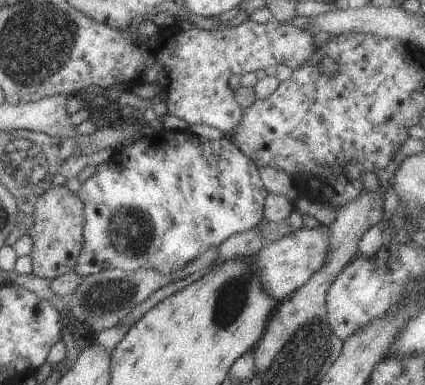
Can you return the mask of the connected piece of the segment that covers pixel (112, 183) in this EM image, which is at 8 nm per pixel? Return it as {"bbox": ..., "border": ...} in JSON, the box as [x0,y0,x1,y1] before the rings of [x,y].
{"bbox":[71,129,268,278],"border":[[[161,129],[151,137],[115,149],[107,161],[94,167],[94,173],[80,185],[77,192],[84,209],[84,242],[71,272],[81,278],[113,268],[141,268],[162,274],[182,270],[203,251],[261,222],[264,199],[268,193],[263,188],[257,168],[233,142],[223,137],[209,140],[188,129]]]}

